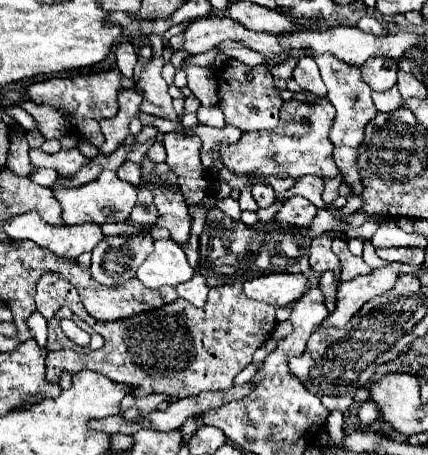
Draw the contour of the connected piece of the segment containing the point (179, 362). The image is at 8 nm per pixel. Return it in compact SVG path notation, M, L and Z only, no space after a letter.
M44 275L37 283L35 305L36 310L42 313L47 321L54 317L60 307L70 307L74 315L78 315L82 321L88 321L88 325L106 339L102 349L92 351L88 355L82 355L76 351L66 351L66 349L48 351L48 355L46 355L46 379L48 381L52 381L52 383L58 381L62 371L76 373L82 369L90 369L90 371L96 371L96 373L100 373L116 383L132 387L130 395L134 395L134 397L164 393L164 395L170 395L174 399L184 399L190 395L198 395L202 391L230 389L234 385L234 377L246 365L252 363L254 351L266 339L272 337L272 331L276 327L276 315L274 315L276 309L268 303L260 303L256 299L250 299L242 291L242 283L230 283L230 285L220 285L220 287L210 289L208 301L204 307L194 307L192 303L188 303L184 299L176 299L174 303L158 307L154 311L138 313L134 317L126 317L126 319L118 319L118 321L96 321L84 311L76 289L66 279L62 279L60 275Z

